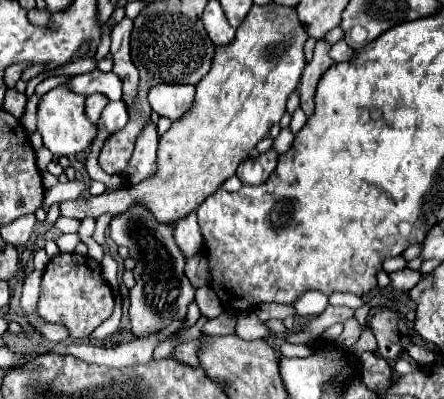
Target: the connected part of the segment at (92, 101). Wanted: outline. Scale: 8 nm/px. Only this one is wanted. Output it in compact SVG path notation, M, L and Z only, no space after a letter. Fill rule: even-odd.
M90 94L86 98L86 116L90 118L90 122L96 122L98 120L102 108L106 108L108 102L110 100L106 100L106 96L102 96L102 94Z

